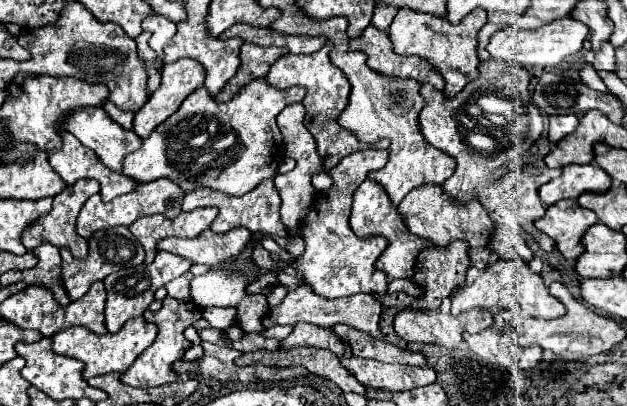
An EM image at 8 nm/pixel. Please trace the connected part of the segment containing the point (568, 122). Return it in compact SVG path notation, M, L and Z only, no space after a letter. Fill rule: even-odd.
M575 114L565 116L551 116L549 118L549 142L557 144L563 136L571 134L579 124L579 118Z

